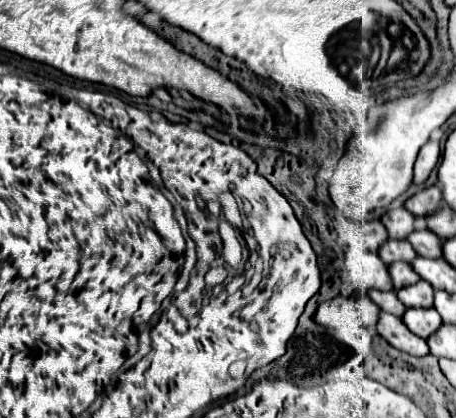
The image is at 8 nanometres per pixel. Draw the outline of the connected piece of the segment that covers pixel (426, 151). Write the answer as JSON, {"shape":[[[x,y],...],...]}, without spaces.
{"shape":[[[431,139],[425,143],[425,147],[421,147],[419,157],[415,161],[415,175],[413,175],[415,185],[421,185],[429,177],[429,173],[437,165],[437,159],[439,159],[439,141]]]}

